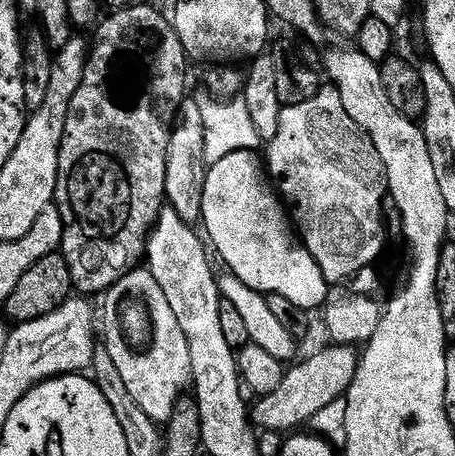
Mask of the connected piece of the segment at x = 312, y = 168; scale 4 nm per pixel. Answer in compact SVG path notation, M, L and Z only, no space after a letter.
M321 85L310 100L281 106L278 132L267 139L266 146L266 173L279 197L291 207L298 237L322 268L324 279L330 284L343 282L362 267L372 266L384 239L380 205L388 181L382 156L363 128L350 120L335 86Z

